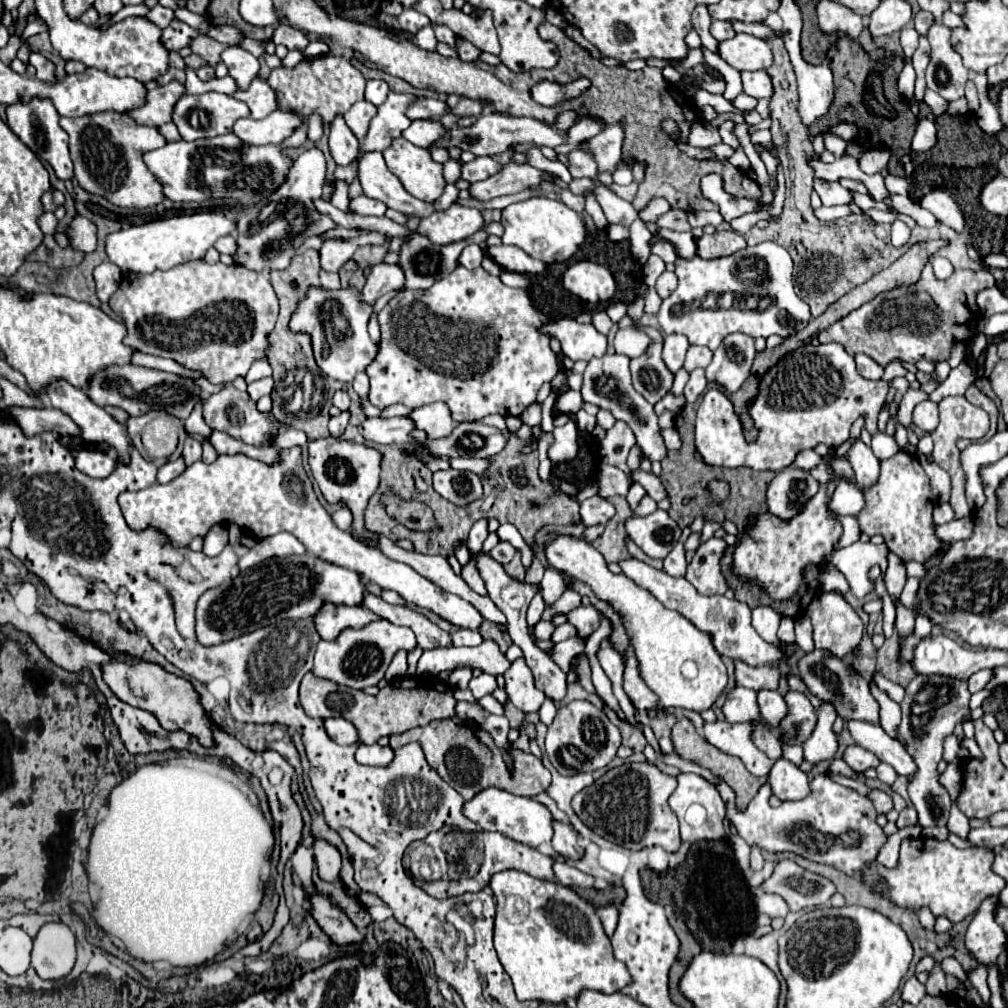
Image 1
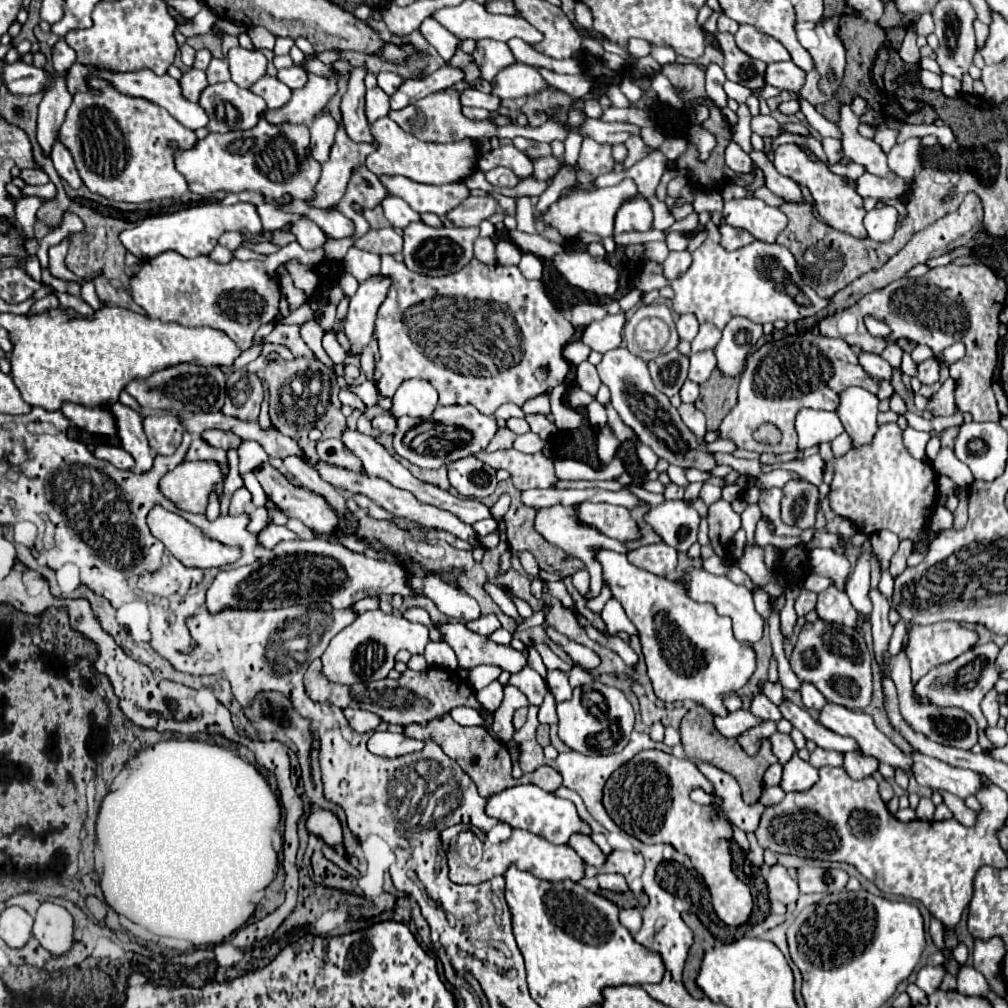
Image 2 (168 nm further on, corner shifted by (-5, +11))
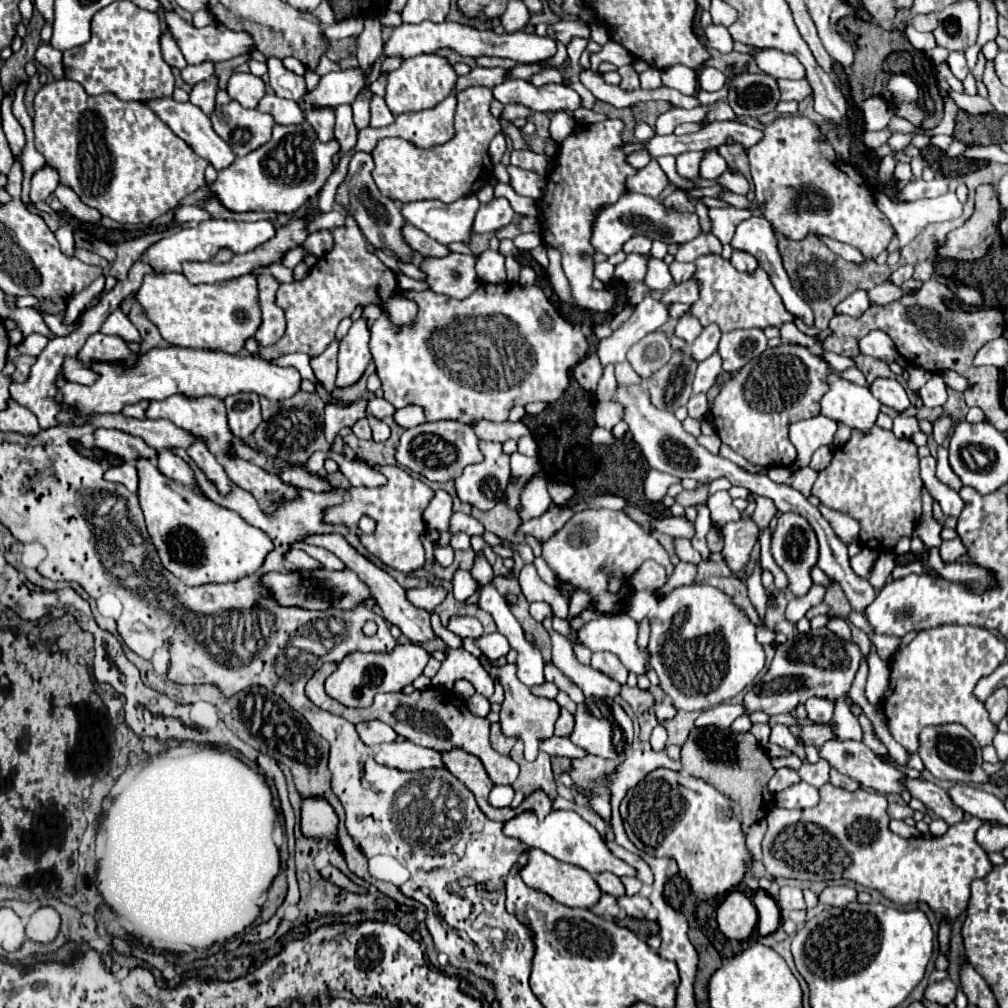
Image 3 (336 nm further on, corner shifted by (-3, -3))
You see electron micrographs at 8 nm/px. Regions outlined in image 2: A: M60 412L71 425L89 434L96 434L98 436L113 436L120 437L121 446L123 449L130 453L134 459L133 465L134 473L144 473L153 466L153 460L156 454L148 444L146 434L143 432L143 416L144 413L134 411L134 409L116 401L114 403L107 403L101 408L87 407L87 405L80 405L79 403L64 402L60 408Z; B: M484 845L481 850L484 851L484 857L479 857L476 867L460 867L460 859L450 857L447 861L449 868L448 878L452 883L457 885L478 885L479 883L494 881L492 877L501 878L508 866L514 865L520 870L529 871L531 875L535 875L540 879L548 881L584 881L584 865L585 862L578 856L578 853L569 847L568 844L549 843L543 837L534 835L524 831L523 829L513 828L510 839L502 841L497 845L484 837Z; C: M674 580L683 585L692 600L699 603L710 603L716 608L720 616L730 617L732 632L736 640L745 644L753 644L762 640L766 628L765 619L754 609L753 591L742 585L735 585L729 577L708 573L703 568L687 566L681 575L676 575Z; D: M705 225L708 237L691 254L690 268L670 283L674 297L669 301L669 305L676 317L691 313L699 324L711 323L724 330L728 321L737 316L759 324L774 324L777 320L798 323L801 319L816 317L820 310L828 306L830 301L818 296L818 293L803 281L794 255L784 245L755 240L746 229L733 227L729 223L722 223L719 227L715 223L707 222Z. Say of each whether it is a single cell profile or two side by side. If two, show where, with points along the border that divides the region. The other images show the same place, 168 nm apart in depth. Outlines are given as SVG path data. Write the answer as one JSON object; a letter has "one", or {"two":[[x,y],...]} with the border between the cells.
{"A":{"two":[[101,408],[107,410],[113,417],[116,434]]},"B":"one","C":"one","D":{"two":[[718,227],[718,243],[728,250],[744,246],[754,240]]}}

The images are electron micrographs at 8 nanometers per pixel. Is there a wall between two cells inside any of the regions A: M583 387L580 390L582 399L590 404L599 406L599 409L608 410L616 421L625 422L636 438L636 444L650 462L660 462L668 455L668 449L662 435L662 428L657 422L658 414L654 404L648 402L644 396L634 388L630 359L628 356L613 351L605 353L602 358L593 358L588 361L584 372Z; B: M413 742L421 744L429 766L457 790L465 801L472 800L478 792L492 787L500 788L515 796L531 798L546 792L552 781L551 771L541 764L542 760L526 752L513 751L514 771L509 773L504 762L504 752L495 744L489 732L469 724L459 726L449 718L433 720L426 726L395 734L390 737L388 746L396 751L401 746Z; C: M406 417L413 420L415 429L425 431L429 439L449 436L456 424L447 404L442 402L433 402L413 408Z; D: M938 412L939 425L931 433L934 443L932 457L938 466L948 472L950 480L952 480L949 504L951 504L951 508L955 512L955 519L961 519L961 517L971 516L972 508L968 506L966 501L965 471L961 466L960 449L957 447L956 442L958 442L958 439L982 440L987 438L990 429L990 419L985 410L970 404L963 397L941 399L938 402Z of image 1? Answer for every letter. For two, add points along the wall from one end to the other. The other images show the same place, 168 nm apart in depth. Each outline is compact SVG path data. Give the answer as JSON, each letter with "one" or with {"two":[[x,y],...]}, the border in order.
{"A":"one","B":"one","C":"one","D":"one"}

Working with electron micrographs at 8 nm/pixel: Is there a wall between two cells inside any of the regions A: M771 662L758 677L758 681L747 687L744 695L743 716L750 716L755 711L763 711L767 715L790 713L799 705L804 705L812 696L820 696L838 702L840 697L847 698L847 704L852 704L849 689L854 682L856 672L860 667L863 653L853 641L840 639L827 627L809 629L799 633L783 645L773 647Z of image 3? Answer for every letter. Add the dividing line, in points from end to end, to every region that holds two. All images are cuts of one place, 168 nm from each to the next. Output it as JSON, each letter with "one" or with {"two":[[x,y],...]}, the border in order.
{"A":"one"}

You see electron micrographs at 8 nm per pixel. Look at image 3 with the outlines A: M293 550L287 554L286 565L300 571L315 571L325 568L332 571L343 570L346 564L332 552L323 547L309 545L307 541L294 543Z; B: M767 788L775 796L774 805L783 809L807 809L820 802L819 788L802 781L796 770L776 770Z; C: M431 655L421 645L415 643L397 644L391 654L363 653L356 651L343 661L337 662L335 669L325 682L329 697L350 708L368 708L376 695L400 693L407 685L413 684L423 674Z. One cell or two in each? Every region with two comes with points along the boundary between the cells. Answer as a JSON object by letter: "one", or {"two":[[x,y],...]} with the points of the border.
{"A":{"two":[[293,549],[299,548],[306,551],[322,566]]},"B":{"two":[[800,780],[786,788],[773,794]]},"C":"one"}

